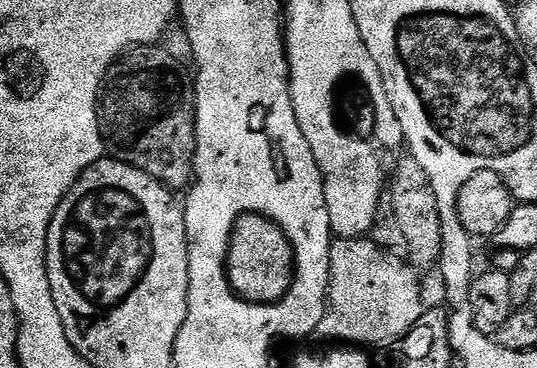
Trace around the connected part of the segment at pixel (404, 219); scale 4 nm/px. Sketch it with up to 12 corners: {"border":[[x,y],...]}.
{"border":[[409,154],[389,180],[412,268],[438,265],[435,186]]}

